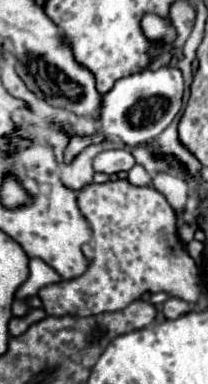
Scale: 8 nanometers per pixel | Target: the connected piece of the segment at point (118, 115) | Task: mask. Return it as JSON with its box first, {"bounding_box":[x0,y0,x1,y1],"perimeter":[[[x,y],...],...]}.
{"bounding_box":[63,66,183,164],"perimeter":[[[165,66],[159,70],[147,68],[139,74],[121,78],[119,82],[115,82],[115,86],[107,94],[103,94],[103,100],[99,106],[99,118],[97,118],[99,128],[89,136],[69,134],[69,142],[63,150],[65,164],[71,164],[87,146],[101,144],[111,136],[121,138],[123,144],[127,146],[149,142],[171,124],[171,120],[177,116],[181,106],[183,106],[183,76],[173,66]]]}

